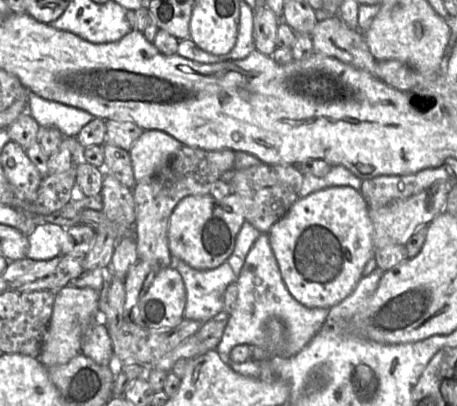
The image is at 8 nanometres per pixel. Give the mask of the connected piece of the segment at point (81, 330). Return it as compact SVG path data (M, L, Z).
M72 285L55 292L52 316L45 333L39 359L47 368L68 363L81 353L85 332L100 320L99 292L89 288L76 288Z

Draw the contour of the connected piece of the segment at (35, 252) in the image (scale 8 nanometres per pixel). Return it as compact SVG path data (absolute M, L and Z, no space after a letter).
M50 222L39 223L28 237L26 258L51 260L62 253L66 228Z

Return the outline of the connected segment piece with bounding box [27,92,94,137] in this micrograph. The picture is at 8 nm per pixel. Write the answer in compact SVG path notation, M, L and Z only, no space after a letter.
M32 92L27 94L27 113L42 129L55 127L64 137L76 137L82 127L94 118L85 110L46 100Z

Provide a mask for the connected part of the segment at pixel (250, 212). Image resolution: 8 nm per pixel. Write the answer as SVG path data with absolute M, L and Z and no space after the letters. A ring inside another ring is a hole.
M261 163L235 171L229 184L231 193L236 193L242 201L245 220L261 233L267 233L299 198L303 177L299 167L294 165Z

